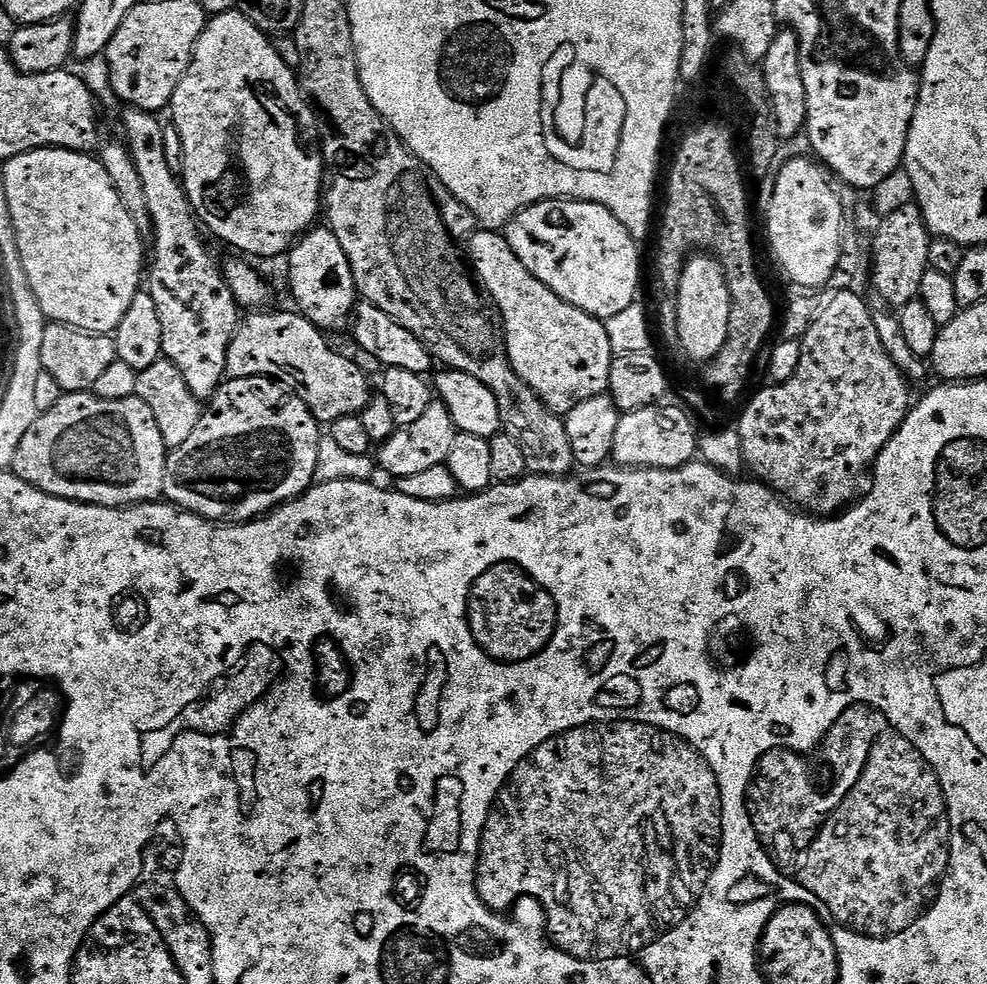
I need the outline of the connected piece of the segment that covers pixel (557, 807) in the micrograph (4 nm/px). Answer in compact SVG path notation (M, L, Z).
M631 720L593 722L572 728L562 736L555 736L538 746L514 769L492 811L480 839L480 861L476 867L476 889L488 908L507 913L517 900L532 896L544 907L546 932L551 943L579 960L613 960L619 956L635 957L664 933L684 921L696 907L712 871L720 857L722 838L722 798L714 770L692 748L673 732L655 728L652 724L637 724Z

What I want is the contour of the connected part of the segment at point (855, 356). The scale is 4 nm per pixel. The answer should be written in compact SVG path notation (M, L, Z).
M837 291L833 300L819 309L800 340L801 361L797 370L781 384L772 382L769 388L762 389L745 406L738 423L747 471L787 503L817 518L835 517L857 499L860 475L875 465L877 454L902 426L910 407L909 381L886 354L868 301L857 292Z

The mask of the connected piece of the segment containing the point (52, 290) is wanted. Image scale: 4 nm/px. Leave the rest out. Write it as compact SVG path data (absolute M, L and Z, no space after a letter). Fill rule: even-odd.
M53 146L18 154L3 168L2 186L6 190L12 229L16 231L22 270L26 270L30 290L34 290L46 320L81 328L83 332L115 333L122 314L126 314L130 302L141 291L146 248L144 252L142 229L130 218L100 159L87 152Z

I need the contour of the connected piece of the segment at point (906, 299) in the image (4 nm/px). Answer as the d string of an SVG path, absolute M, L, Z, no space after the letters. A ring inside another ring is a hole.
M913 202L894 210L894 214L883 217L876 228L876 237L872 240L872 256L870 252L870 264L872 260L872 284L875 295L883 298L886 303L898 310L902 305L909 304L911 300L917 299L922 286L922 274L929 270L928 255L930 254L930 242L933 235L929 232L920 205Z

